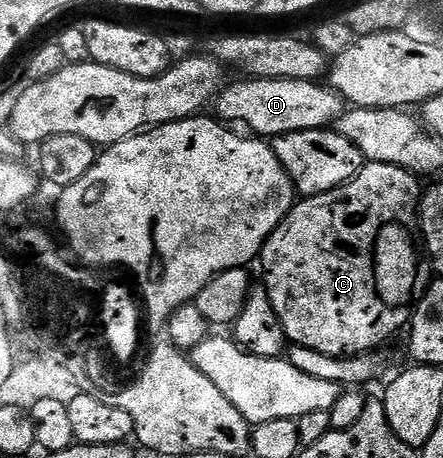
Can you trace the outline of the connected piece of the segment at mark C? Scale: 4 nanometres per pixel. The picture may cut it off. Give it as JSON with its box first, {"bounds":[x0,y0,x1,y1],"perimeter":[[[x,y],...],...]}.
{"bounds":[261,162,422,357],"perimeter":[[[367,162],[359,171],[356,178],[350,178],[343,186],[336,190],[330,190],[324,194],[318,194],[312,198],[303,198],[296,201],[288,212],[283,223],[267,237],[267,243],[263,246],[261,263],[263,262],[263,282],[269,300],[273,304],[273,312],[281,320],[281,328],[285,328],[285,336],[288,343],[295,343],[305,348],[315,349],[327,356],[350,357],[372,353],[379,348],[385,340],[397,333],[409,320],[411,306],[422,290],[421,266],[419,254],[415,250],[413,232],[418,225],[419,204],[421,201],[420,179],[409,170],[402,170],[393,164],[381,164],[380,162]]]}

